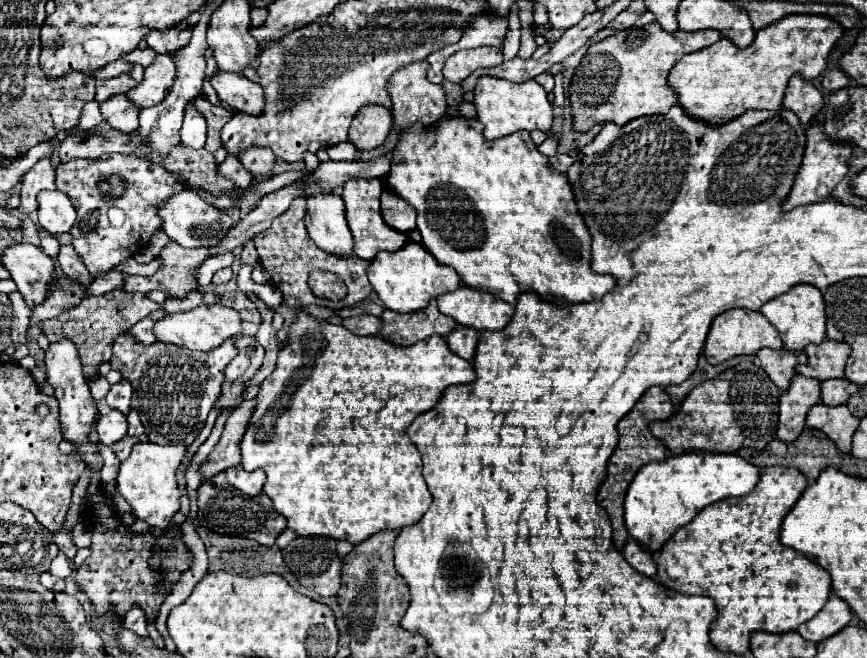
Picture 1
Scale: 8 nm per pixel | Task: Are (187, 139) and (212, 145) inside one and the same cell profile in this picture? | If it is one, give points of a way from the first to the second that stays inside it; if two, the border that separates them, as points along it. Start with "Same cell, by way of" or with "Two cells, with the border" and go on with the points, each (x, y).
Two cells, with the border (191, 103), (194, 106), (194, 109), (197, 109), (205, 117), (207, 123), (207, 141), (205, 144), (205, 148)

